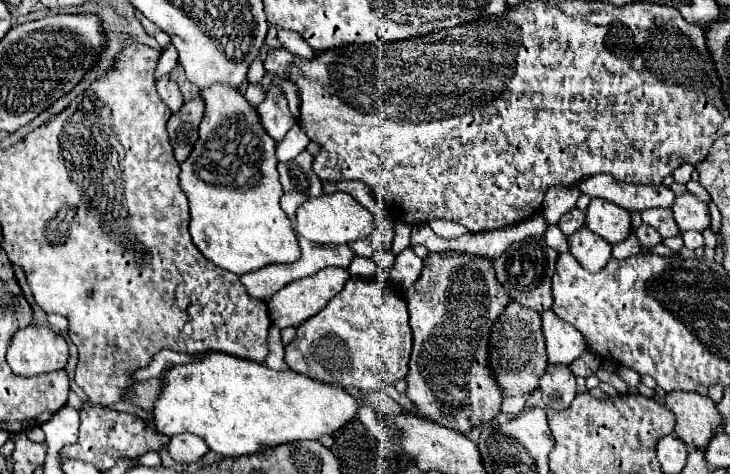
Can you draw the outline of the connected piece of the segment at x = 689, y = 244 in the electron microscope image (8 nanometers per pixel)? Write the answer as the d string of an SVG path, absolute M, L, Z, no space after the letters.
M685 231L685 233L681 233L681 237L683 237L687 249L703 247L703 235L699 231Z

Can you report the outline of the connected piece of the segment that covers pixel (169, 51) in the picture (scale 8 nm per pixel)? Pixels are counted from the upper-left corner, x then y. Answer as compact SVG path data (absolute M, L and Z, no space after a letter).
M169 43L169 45L163 49L161 59L159 59L159 63L157 63L157 69L155 72L156 79L162 75L167 75L167 71L171 71L175 65L177 65L177 49Z

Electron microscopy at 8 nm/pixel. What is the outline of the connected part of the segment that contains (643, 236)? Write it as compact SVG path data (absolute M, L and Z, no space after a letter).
M643 223L641 227L637 227L637 229L635 229L635 233L637 233L637 237L639 237L639 241L641 241L641 245L643 245L645 249L655 247L655 245L659 245L659 243L663 241L663 239L661 239L661 235L659 235L655 229L647 227L645 223Z

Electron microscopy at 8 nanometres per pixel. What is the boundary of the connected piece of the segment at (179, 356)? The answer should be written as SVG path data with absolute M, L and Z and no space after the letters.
M163 349L159 353L155 354L153 361L146 368L139 369L133 374L133 378L136 382L145 381L153 377L160 375L165 365L171 364L186 364L192 363L199 358L199 354L188 354L181 352L174 352L168 349Z

